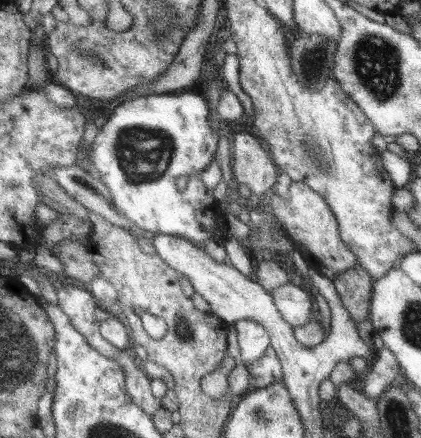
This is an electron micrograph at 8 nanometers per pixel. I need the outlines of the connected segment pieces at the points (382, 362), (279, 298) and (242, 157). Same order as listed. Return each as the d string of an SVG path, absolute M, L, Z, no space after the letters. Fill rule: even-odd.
M382 348L378 352L378 358L370 364L370 372L364 382L364 394L370 399L380 397L388 386L400 379L398 374L398 362L392 351Z
M290 282L270 293L282 318L292 329L304 327L316 308L314 291L307 285L297 286Z
M240 132L236 136L236 145L232 146L232 166L233 178L235 184L246 185L252 194L260 196L268 192L278 178L278 168L272 164L268 152L262 148L262 142L252 132Z

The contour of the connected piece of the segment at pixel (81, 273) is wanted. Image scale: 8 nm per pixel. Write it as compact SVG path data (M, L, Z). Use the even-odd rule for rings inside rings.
M56 243L51 247L53 254L64 265L62 278L84 286L96 275L100 268L94 264L91 251L80 243Z

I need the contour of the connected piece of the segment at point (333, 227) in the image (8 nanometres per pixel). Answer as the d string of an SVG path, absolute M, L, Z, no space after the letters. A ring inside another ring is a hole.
M292 181L288 194L290 196L286 199L276 193L270 195L270 213L282 224L283 231L293 242L295 249L303 255L307 264L330 280L358 265L358 257L340 239L338 221L324 197L300 181Z

